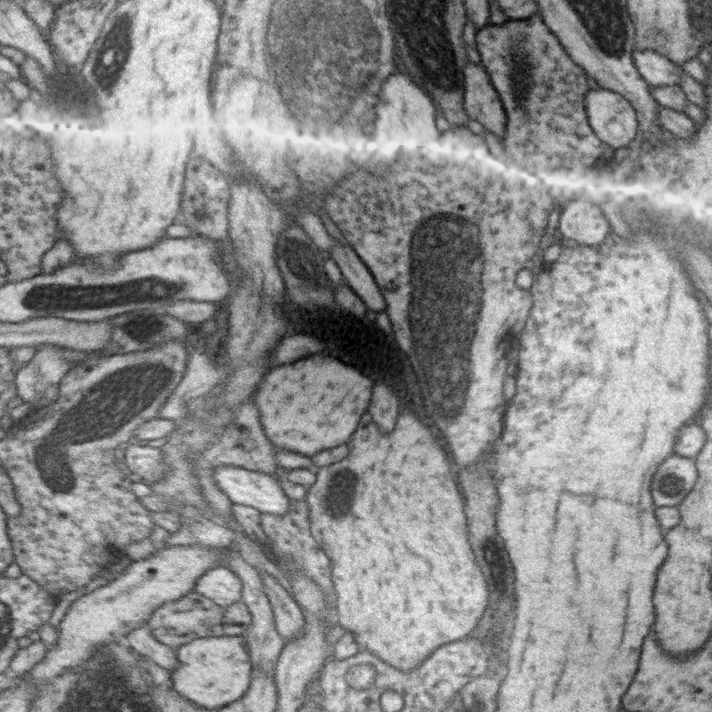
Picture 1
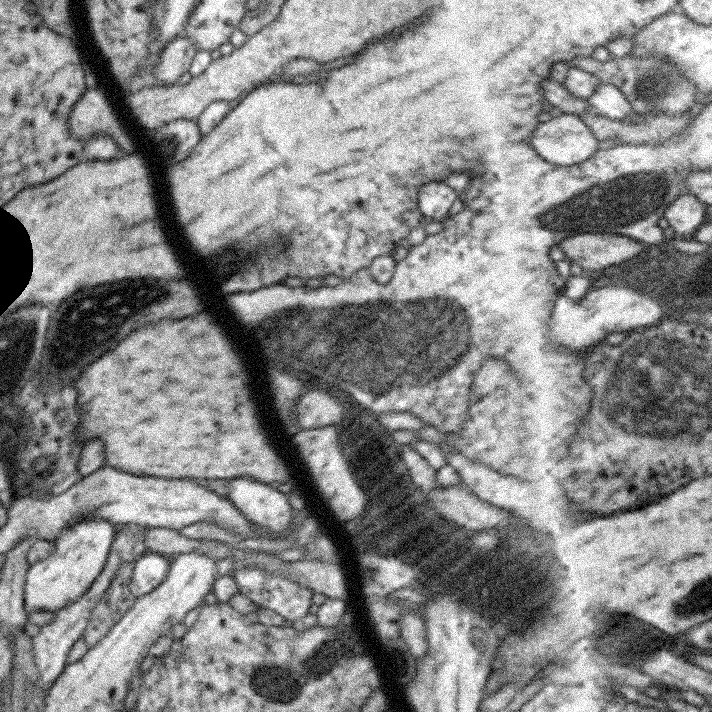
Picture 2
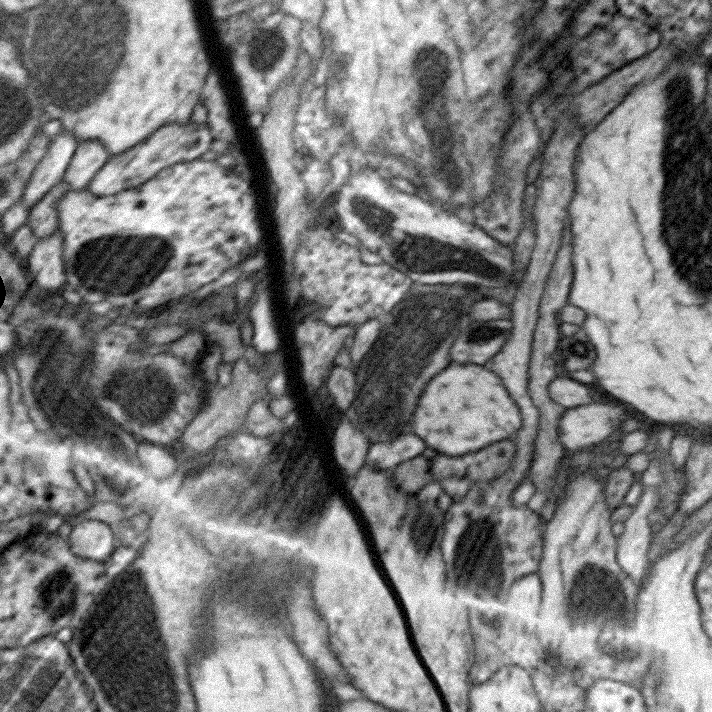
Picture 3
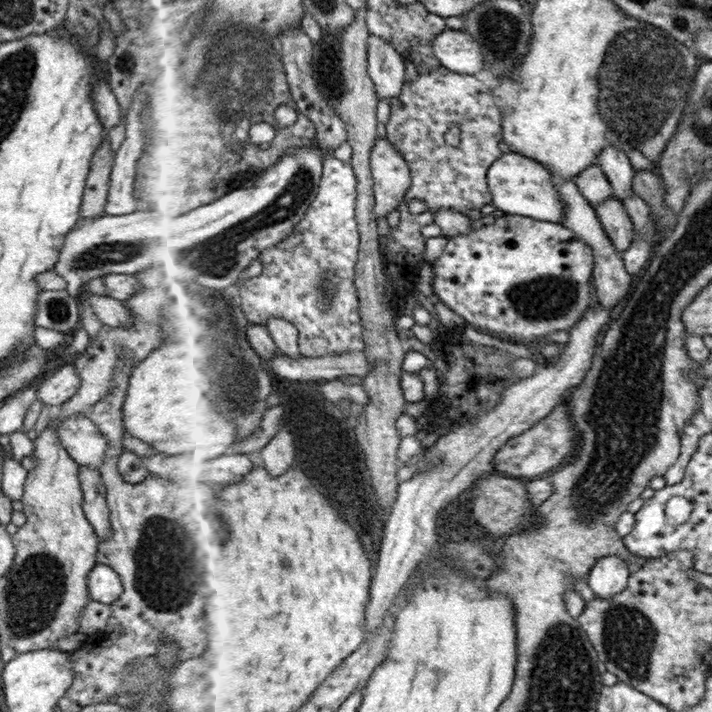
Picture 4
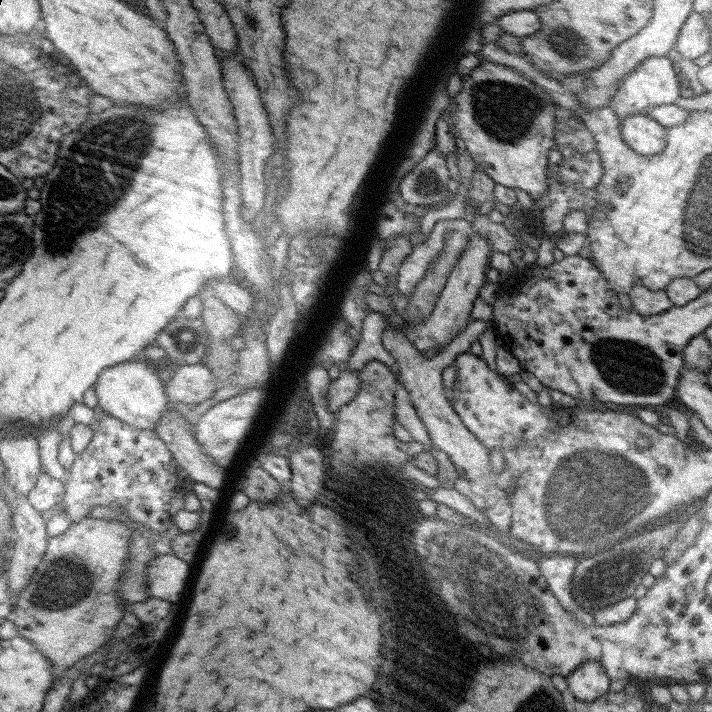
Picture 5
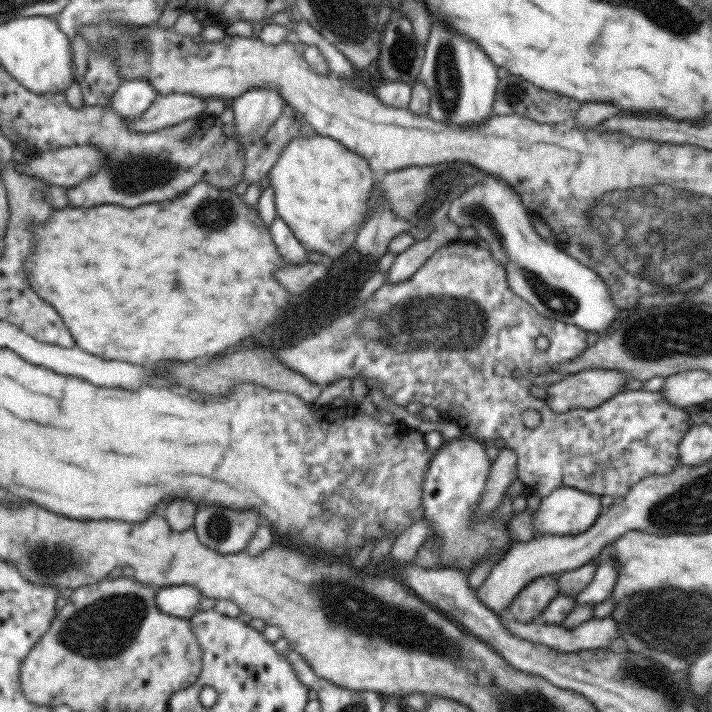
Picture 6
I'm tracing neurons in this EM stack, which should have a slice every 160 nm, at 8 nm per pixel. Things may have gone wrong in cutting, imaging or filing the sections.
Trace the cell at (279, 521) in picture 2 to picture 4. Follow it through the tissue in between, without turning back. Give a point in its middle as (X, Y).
(79, 437)

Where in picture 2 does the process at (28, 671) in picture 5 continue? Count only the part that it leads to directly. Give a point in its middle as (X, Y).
(58, 580)

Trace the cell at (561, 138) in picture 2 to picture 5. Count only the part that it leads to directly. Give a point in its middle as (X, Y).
(648, 302)

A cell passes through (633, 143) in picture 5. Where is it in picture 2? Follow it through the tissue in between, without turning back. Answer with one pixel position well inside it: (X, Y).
(684, 214)

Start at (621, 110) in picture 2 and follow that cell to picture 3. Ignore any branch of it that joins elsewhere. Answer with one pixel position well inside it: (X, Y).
(51, 171)

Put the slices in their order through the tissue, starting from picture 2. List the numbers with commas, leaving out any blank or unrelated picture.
2, 1, 6, 4, 3, 5

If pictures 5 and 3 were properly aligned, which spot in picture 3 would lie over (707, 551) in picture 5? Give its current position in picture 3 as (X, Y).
(7, 409)

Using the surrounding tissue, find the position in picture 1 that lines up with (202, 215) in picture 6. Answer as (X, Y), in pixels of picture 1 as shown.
(335, 526)

